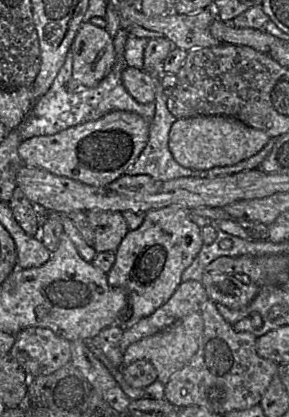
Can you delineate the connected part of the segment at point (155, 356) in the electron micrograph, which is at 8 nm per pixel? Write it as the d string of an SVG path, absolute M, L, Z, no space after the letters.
M193 312L177 320L164 330L133 343L124 350L123 368L137 360L150 361L158 372L158 379L166 384L170 377L182 369L198 350L204 331L204 321L200 312Z

